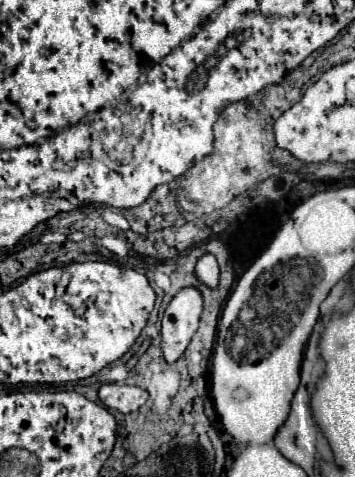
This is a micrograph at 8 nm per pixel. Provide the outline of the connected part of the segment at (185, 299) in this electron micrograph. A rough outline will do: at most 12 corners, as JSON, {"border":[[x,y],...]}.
{"border":[[182,289],[162,317],[162,353],[176,363],[198,329],[202,295]]}

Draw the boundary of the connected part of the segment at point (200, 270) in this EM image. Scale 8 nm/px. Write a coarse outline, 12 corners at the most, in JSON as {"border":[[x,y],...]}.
{"border":[[206,253],[198,259],[194,275],[200,283],[216,289],[220,269],[214,255]]}

